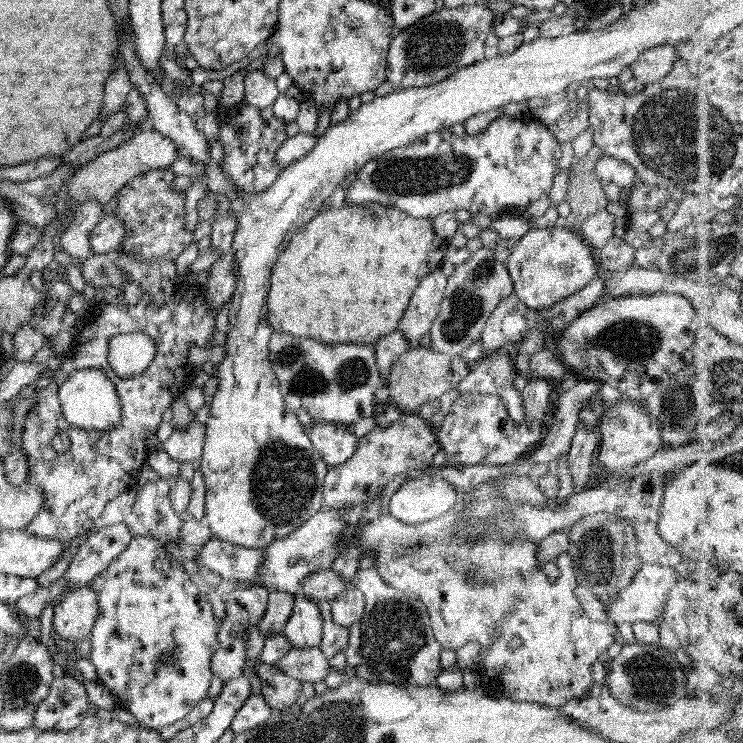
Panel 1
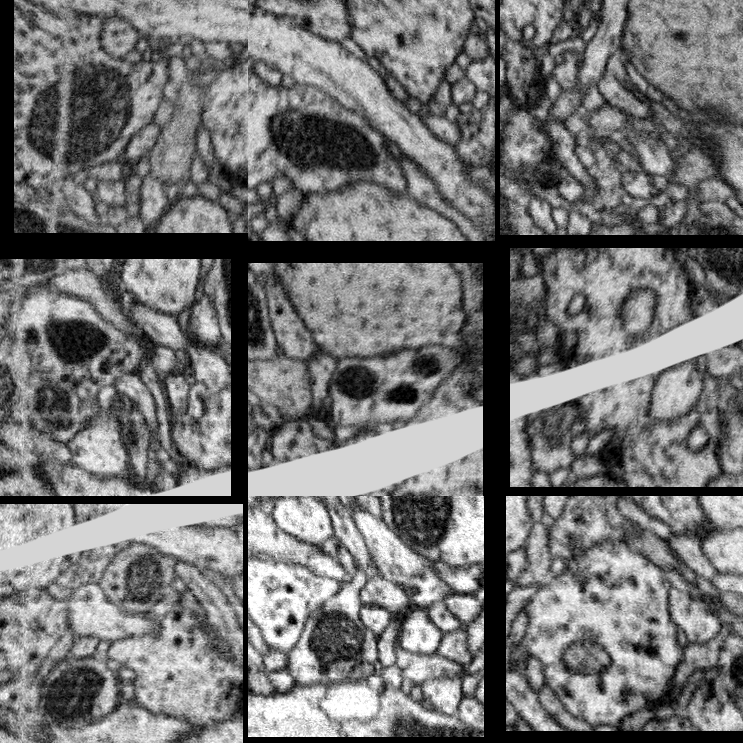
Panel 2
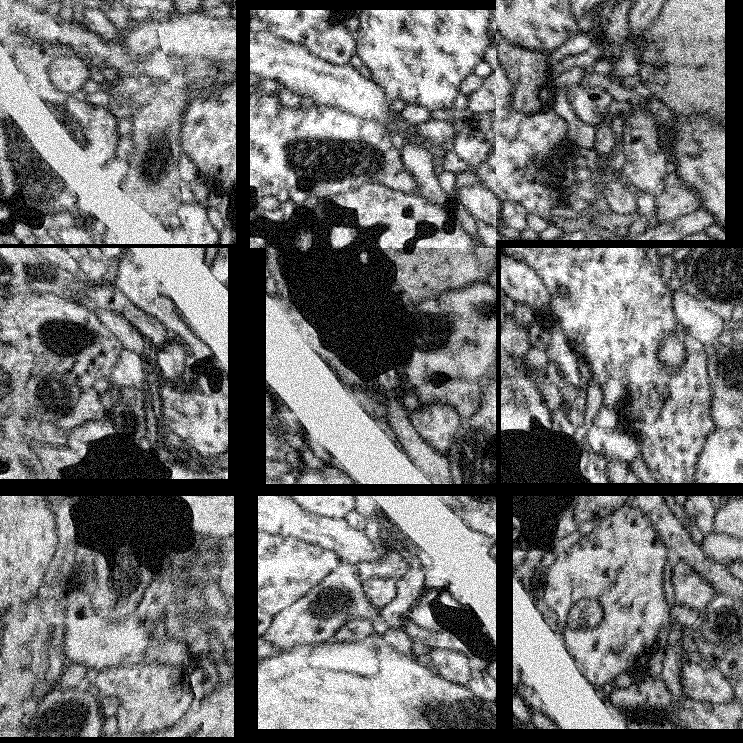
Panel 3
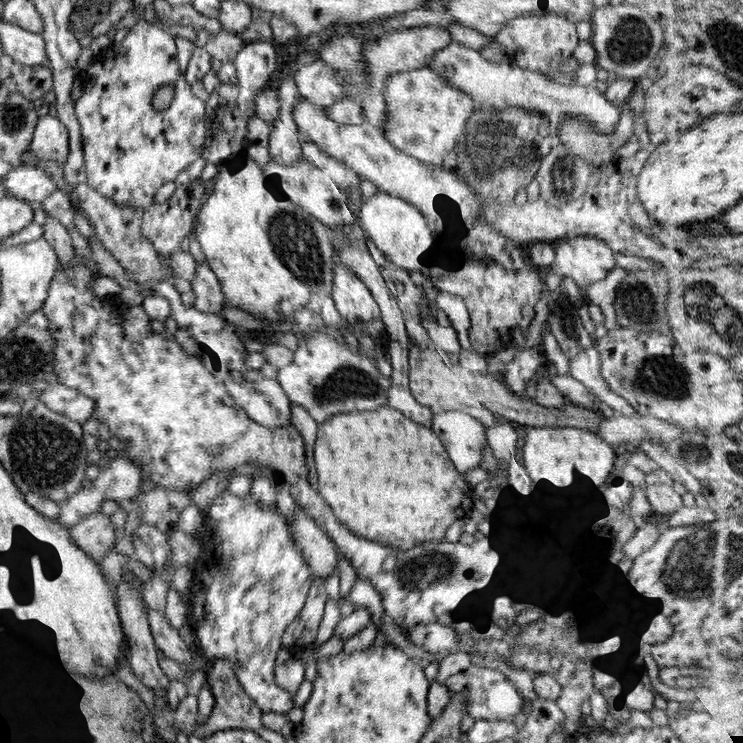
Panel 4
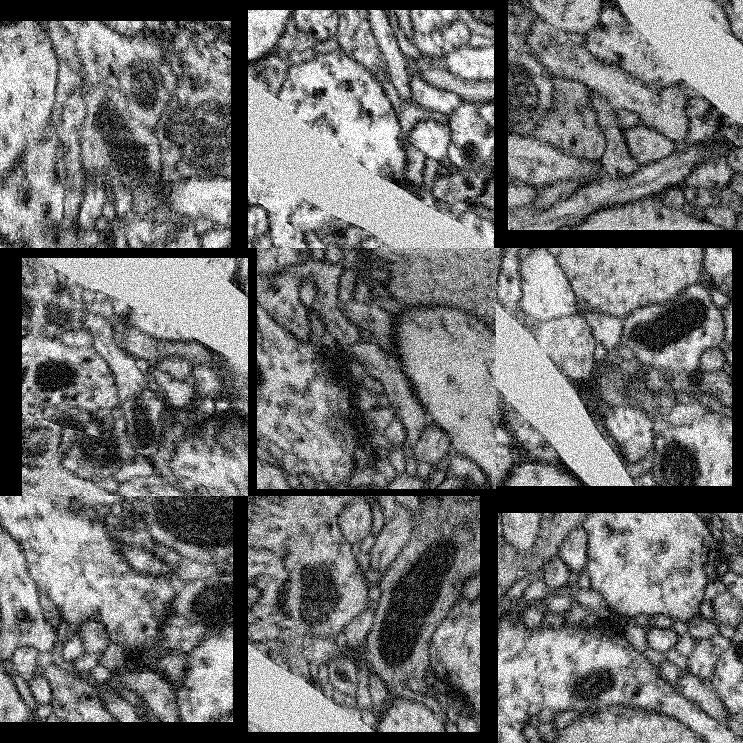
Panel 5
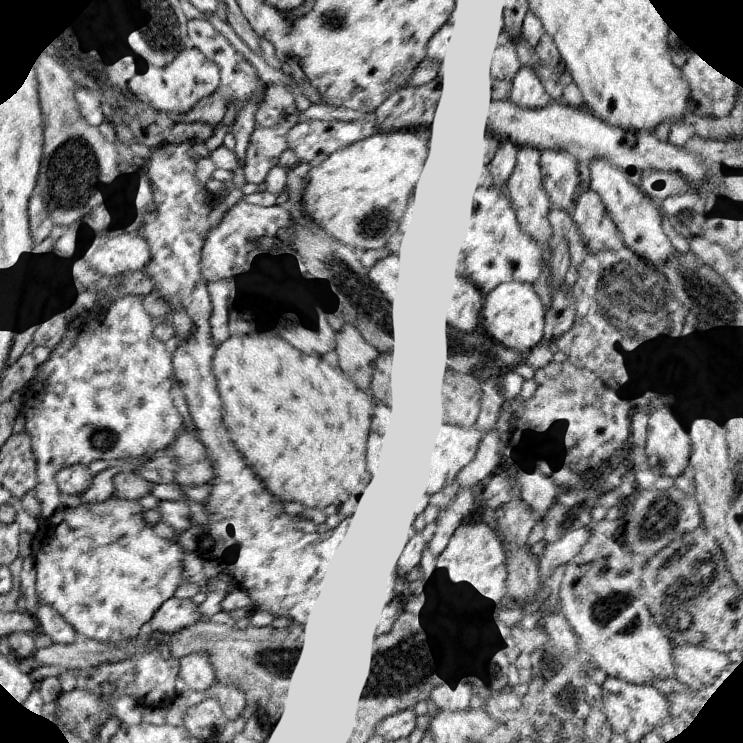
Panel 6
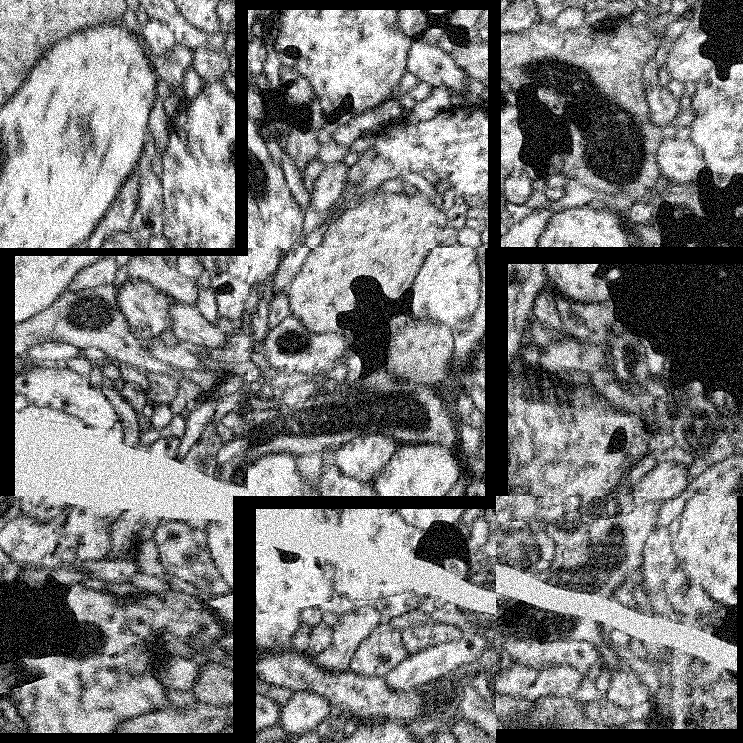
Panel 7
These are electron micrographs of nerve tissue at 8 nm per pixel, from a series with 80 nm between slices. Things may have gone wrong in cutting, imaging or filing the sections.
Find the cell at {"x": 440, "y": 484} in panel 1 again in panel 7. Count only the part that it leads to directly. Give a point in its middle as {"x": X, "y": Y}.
{"x": 414, "y": 480}

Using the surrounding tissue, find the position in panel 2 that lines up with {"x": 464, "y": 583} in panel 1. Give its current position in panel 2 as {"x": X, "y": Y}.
{"x": 267, "y": 591}

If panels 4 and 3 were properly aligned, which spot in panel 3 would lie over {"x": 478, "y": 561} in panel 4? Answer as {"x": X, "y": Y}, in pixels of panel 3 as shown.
{"x": 295, "y": 166}

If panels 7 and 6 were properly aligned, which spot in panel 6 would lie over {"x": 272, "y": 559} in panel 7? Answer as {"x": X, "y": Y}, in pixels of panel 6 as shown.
{"x": 353, "y": 178}

